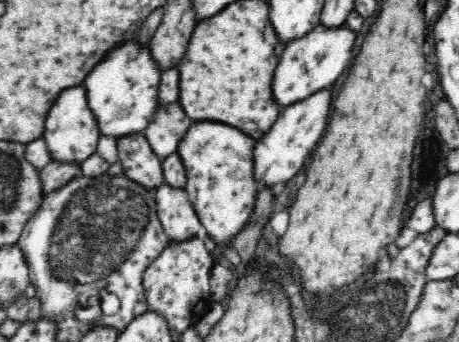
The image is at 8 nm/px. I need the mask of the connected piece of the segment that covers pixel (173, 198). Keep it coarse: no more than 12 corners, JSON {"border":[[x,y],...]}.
{"border":[[156,188],[157,218],[169,242],[203,235],[186,189]]}

